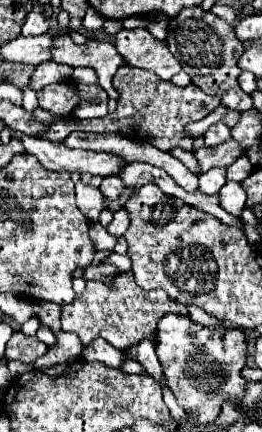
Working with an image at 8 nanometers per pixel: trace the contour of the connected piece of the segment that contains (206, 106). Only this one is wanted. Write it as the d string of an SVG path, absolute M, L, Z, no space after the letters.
M124 64L116 70L114 78L112 78L114 88L120 92L118 98L118 108L114 114L108 114L104 118L96 118L96 126L90 126L90 120L82 120L80 124L70 124L70 122L54 122L44 134L42 138L50 138L54 142L62 142L66 138L66 134L74 132L74 130L86 130L86 132L116 132L122 136L130 136L130 138L138 138L138 140L146 140L152 142L152 146L158 146L160 150L168 152L172 148L184 148L184 150L192 150L194 144L192 140L184 134L184 126L188 122L194 120L202 120L204 116L208 116L214 108L220 106L220 98L218 94L206 94L202 92L198 86L190 84L186 88L178 88L168 80L158 78L154 72L150 70L142 70L130 64Z

